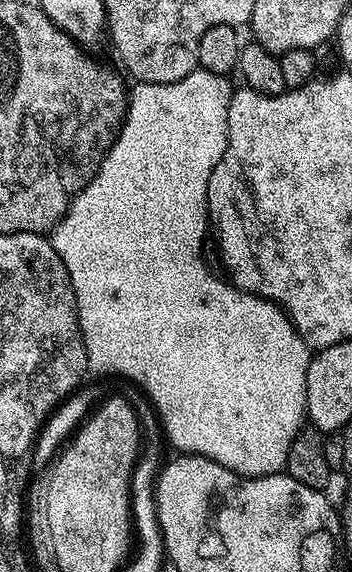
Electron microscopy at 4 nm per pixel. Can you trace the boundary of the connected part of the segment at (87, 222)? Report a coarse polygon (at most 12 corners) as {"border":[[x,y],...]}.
{"border":[[232,85],[129,90],[52,230],[87,368],[286,468],[312,350],[204,261]]}

